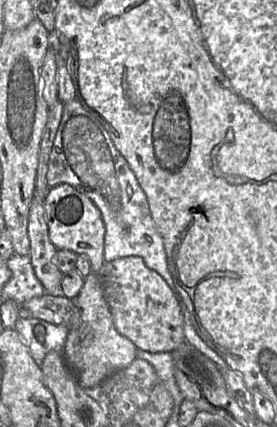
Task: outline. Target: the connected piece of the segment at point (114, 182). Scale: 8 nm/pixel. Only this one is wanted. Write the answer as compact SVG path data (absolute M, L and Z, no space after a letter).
M77 98L63 103L61 121L49 156L47 183L49 188L67 183L93 201L105 227L104 261L110 262L127 256L141 257L149 269L165 280L178 301L184 320L185 340L211 359L219 369L227 369L227 363L200 338L192 325L189 311L168 269L163 238L156 228L147 197L133 171L114 146L103 125Z

